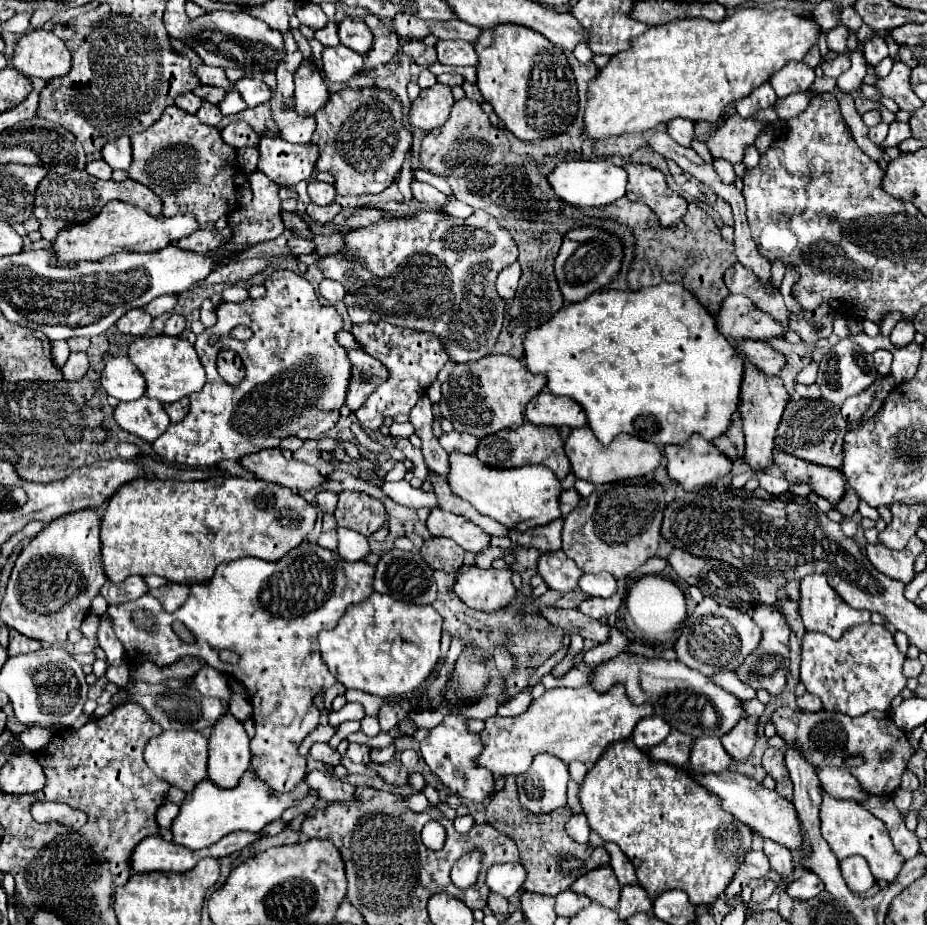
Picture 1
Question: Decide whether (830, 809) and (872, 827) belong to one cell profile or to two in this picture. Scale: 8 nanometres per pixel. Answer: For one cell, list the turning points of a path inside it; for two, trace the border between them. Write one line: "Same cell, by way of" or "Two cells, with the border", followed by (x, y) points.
Same cell, by way of (859, 833)

